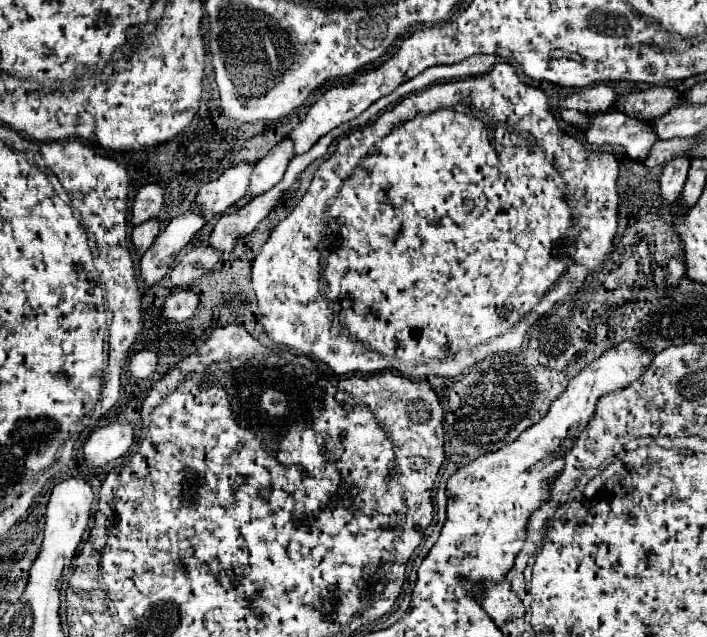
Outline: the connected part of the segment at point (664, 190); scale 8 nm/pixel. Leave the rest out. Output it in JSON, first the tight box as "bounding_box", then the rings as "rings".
{"bounding_box":[660,158,690,206],"rings":[[[674,158],[668,166],[664,166],[660,176],[660,198],[666,206],[672,206],[682,192],[682,186],[686,182],[690,162],[686,158]]]}

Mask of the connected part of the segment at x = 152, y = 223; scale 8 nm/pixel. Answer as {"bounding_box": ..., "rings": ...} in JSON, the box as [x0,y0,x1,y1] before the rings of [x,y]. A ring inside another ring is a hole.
{"bounding_box":[132,218,162,256],"rings":[[[152,218],[152,220],[146,220],[146,222],[138,224],[138,226],[134,226],[132,244],[134,244],[138,256],[142,256],[150,248],[150,244],[160,234],[160,228],[162,228],[162,220],[158,220],[158,218]]]}

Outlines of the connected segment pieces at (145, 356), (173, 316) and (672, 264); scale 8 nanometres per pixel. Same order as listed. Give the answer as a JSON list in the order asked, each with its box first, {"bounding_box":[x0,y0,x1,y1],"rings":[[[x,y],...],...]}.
[{"bounding_box":[130,350,158,378],"rings":[[[140,350],[130,360],[130,372],[134,378],[148,378],[158,368],[158,356],[152,350]]]},{"bounding_box":[162,286,200,322],"rings":[[[184,286],[184,288],[176,288],[164,302],[164,308],[162,308],[162,314],[172,320],[172,322],[184,322],[188,320],[196,306],[200,304],[200,296],[190,288],[190,286]]]},{"bounding_box":[668,260,686,284],"rings":[[[670,260],[668,270],[670,270],[670,276],[668,276],[670,284],[678,284],[680,278],[684,276],[684,272],[686,272],[686,268],[684,268],[684,264],[680,260]]]}]

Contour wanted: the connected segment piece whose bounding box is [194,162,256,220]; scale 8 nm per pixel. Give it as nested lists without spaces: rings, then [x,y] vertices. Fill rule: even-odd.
[[[238,162],[230,166],[220,178],[204,184],[194,200],[194,206],[200,206],[210,220],[214,214],[220,214],[234,206],[240,198],[246,196],[250,186],[250,174],[256,162]]]

